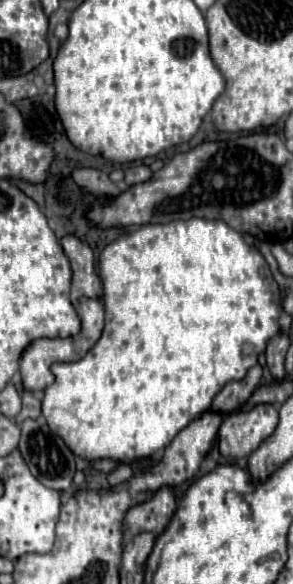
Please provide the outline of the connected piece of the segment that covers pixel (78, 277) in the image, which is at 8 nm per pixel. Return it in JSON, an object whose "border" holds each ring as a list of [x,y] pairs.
{"border":[[[74,235],[62,237],[62,247],[72,265],[72,303],[76,305],[80,297],[100,297],[100,281],[94,269],[92,249]]]}

